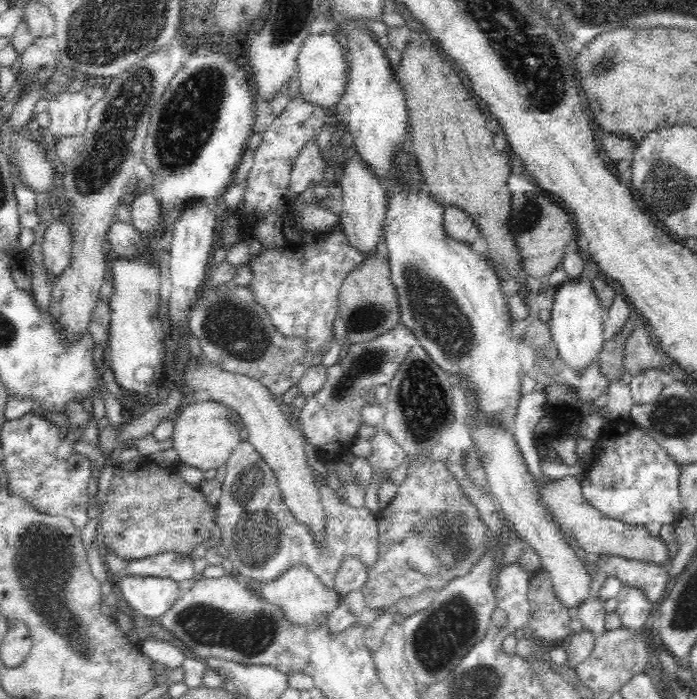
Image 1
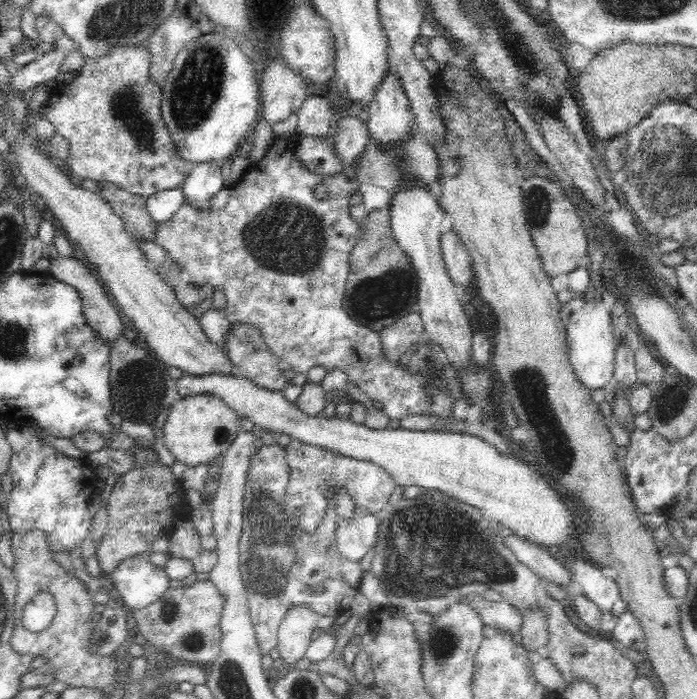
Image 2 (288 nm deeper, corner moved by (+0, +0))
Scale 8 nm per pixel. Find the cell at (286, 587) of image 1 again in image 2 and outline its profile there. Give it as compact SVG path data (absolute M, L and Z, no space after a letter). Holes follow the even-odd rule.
M306 604L292 606L290 612L284 616L278 632L278 652L284 662L284 666L292 668L300 660L304 660L306 650L310 646L312 632L318 630L330 630L338 616L320 616L314 614Z

